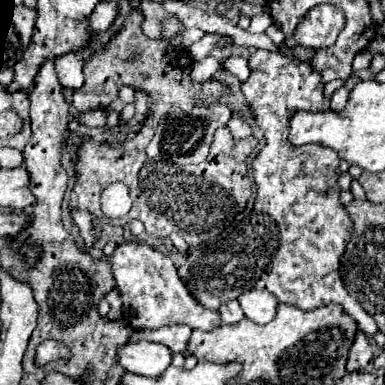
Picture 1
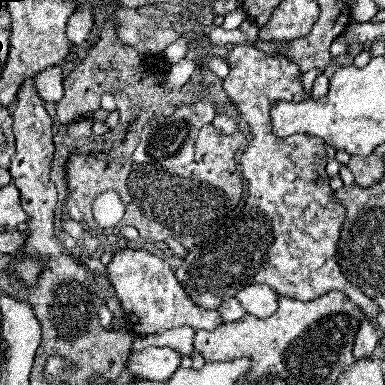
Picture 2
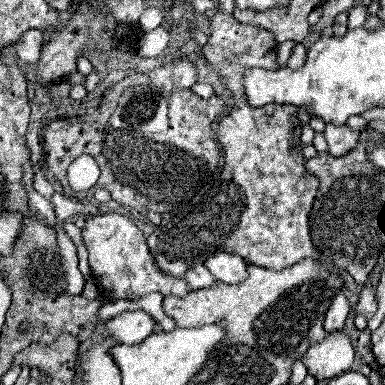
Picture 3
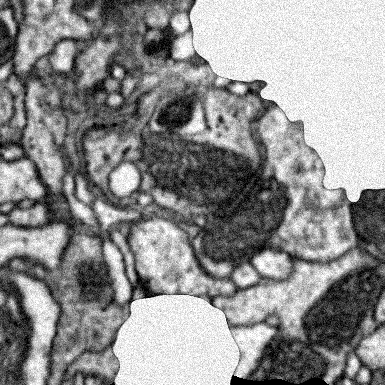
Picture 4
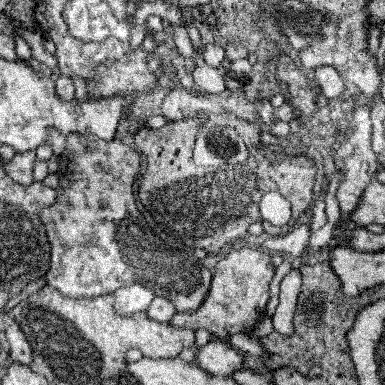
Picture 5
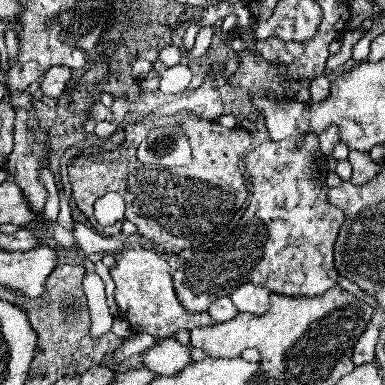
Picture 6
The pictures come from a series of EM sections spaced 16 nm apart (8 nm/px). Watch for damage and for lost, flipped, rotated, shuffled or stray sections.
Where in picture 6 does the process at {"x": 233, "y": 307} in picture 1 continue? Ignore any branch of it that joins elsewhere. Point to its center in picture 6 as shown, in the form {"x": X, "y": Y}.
{"x": 222, "y": 310}

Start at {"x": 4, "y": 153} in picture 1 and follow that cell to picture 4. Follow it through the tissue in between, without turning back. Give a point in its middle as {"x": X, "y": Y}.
{"x": 9, "y": 153}

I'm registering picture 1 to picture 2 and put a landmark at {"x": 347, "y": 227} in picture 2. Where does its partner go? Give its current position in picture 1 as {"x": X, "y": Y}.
{"x": 352, "y": 241}

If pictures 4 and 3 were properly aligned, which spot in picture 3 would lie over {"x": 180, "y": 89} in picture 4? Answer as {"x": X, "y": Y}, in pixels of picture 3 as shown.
{"x": 144, "y": 87}

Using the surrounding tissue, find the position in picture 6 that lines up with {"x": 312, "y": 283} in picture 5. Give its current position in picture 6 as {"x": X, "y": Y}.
{"x": 72, "y": 283}

